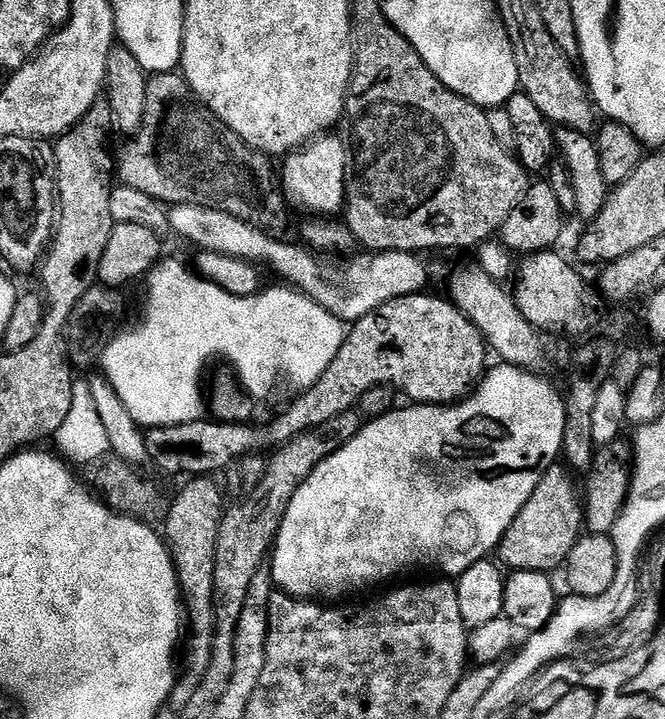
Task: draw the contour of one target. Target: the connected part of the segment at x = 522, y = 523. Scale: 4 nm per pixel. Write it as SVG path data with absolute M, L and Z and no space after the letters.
M557 462L546 469L542 482L538 482L526 506L522 506L522 510L500 539L498 560L505 569L549 574L555 573L555 568L556 571L563 569L570 550L574 550L586 528L582 496L578 491L578 484L572 479L573 473L563 463Z

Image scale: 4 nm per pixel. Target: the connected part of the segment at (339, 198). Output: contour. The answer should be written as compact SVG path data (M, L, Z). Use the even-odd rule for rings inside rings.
M321 134L315 140L299 147L294 152L283 157L284 180L282 176L282 191L287 203L293 209L301 208L304 214L315 214L317 216L335 217L344 206L344 167L348 157L348 145L343 139L340 140L336 134Z

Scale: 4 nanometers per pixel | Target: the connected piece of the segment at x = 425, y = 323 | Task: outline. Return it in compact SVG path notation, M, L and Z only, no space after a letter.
M423 291L415 292L413 296L399 296L355 321L347 329L338 354L334 354L334 362L326 366L322 378L318 378L314 386L303 389L297 395L300 397L281 416L276 416L265 424L201 418L185 424L164 424L161 428L147 429L146 439L151 463L156 463L168 476L184 476L180 478L211 477L213 474L223 473L230 462L244 456L271 454L286 442L298 438L298 434L312 430L314 426L322 426L322 422L330 422L330 418L338 418L338 414L353 411L366 390L383 384L395 388L401 397L409 396L412 399L409 401L416 404L450 405L468 399L476 391L476 385L484 379L490 364L490 349L478 326L474 326L474 322L470 322L470 318L466 318L466 314L462 314L462 310L451 299L444 297L443 300L440 296L428 295L427 291Z

